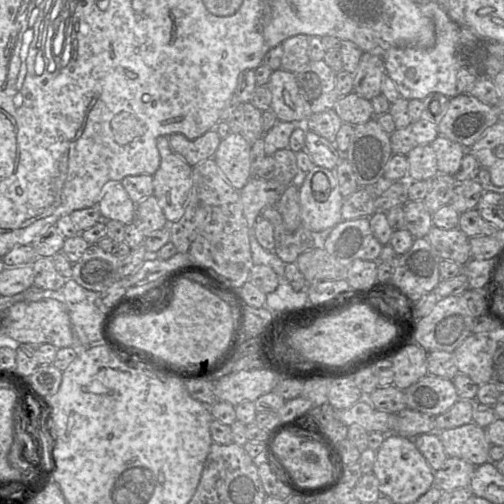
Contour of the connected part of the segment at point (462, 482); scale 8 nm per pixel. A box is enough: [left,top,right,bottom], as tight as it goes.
[434,457,476,492]

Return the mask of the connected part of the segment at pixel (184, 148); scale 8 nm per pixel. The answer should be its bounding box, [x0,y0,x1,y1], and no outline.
[169,129,221,167]

